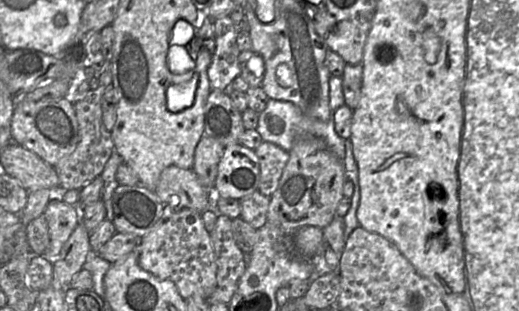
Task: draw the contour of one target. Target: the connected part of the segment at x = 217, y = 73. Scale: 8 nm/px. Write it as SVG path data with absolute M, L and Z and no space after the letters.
M230 16L214 20L215 51L208 68L208 77L212 89L225 90L239 75L240 50L237 46L239 29L235 27Z

